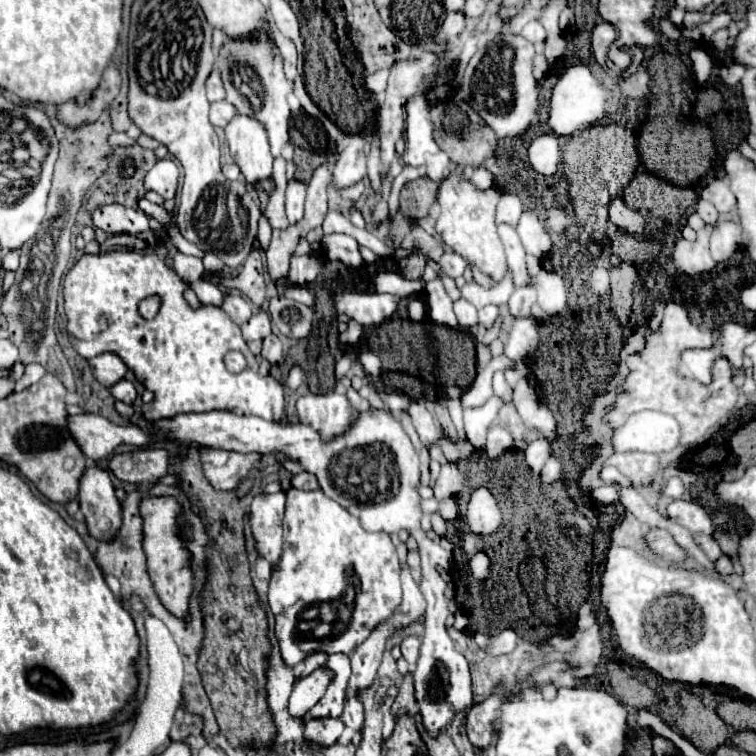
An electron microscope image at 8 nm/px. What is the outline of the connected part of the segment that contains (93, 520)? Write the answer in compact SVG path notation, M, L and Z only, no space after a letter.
M90 465L84 469L78 501L80 511L86 517L90 535L110 541L122 523L122 513L120 503L114 495L114 485L110 481L108 469L98 465Z

